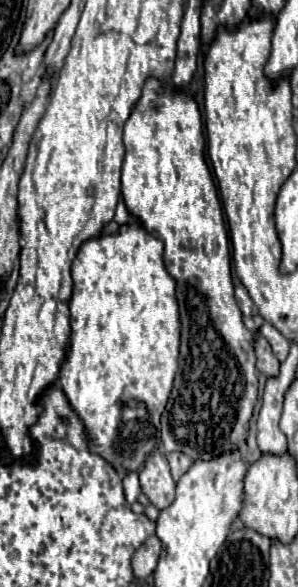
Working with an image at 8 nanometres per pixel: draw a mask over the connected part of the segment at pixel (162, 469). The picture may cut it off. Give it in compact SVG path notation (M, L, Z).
M155 450L151 458L147 458L143 470L139 472L141 492L149 498L149 502L157 510L165 510L175 500L175 482L169 474L167 458L161 450Z

